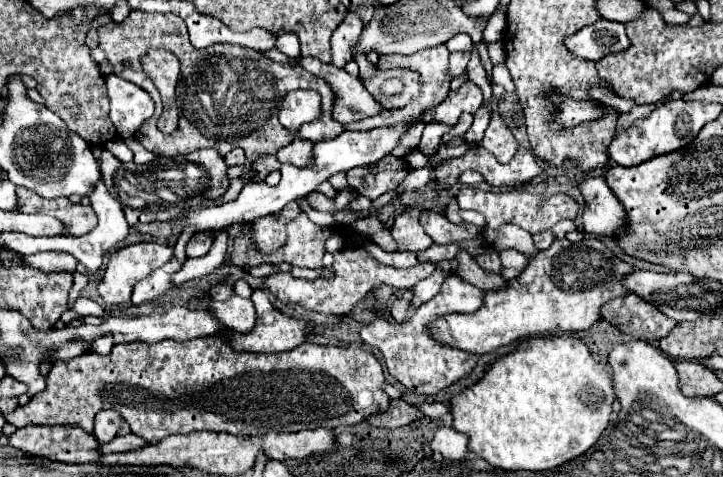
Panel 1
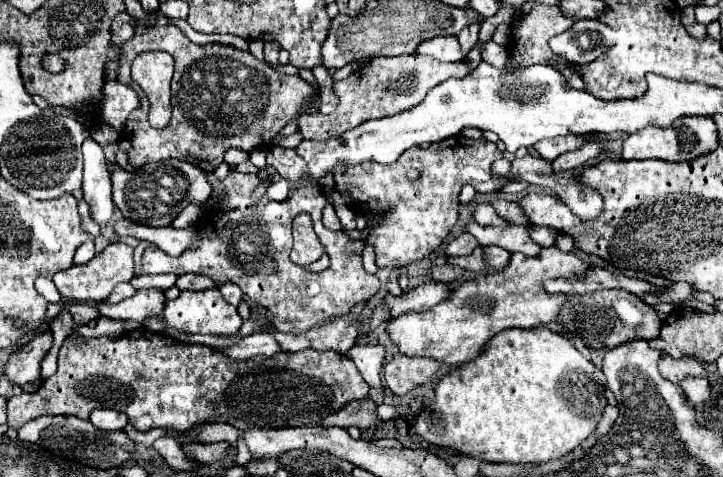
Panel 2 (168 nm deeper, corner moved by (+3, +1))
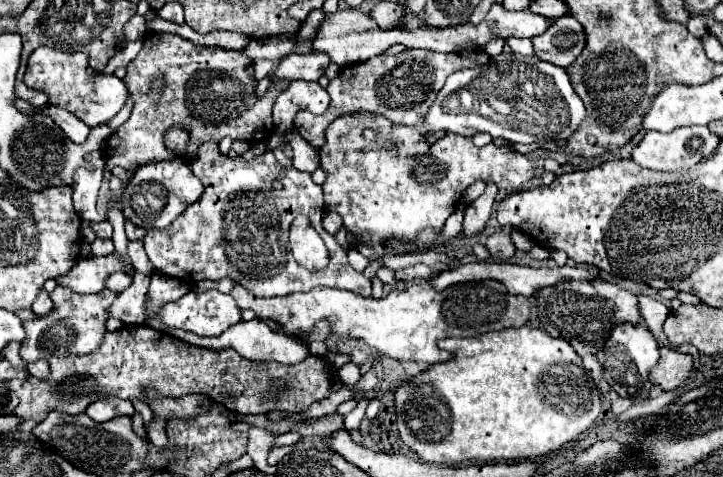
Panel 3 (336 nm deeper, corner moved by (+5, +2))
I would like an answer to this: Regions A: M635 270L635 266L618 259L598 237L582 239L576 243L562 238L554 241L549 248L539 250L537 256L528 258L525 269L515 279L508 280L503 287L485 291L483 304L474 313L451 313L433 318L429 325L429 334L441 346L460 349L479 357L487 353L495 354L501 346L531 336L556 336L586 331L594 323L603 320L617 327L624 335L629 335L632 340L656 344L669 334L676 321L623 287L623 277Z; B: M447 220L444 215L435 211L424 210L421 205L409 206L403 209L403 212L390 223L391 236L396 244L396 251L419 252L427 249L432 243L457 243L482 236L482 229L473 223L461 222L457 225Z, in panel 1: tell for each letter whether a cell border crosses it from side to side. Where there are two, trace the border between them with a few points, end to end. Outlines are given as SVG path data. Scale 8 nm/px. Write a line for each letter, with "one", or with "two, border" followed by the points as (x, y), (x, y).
A: two, border (629, 293), (609, 299), (599, 310), (602, 319)
B: two, border (423, 209), (420, 212), (419, 221), (425, 233), (434, 242)

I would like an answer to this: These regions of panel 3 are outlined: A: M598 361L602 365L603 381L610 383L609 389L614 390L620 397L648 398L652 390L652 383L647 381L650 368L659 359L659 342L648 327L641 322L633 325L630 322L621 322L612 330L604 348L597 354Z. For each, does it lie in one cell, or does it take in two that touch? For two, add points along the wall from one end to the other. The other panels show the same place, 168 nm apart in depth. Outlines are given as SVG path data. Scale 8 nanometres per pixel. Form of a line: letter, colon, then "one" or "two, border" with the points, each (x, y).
A: one

